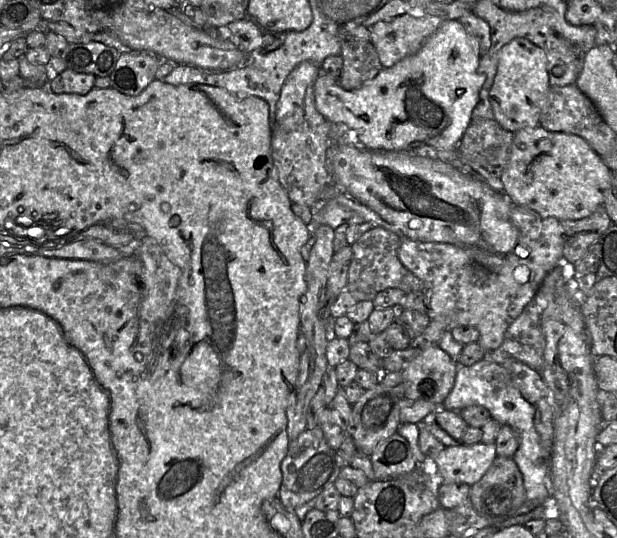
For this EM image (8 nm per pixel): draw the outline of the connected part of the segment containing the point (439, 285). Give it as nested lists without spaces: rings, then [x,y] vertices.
[[[511,202],[510,215],[513,224],[518,230],[519,238],[514,249],[505,256],[501,257],[502,265],[497,271],[491,271],[481,266],[469,255],[467,250],[452,244],[423,242],[423,241],[413,240],[407,237],[402,237],[401,244],[398,248],[398,258],[400,262],[403,264],[405,268],[407,268],[410,272],[412,272],[423,283],[423,294],[425,298],[425,305],[427,307],[427,314],[430,320],[433,320],[436,317],[447,317],[449,319],[447,331],[450,332],[458,326],[471,326],[476,328],[480,334],[480,337],[477,342],[484,350],[485,356],[488,352],[493,351],[501,346],[505,333],[509,328],[509,326],[521,314],[523,308],[534,298],[547,274],[551,272],[558,264],[560,264],[563,259],[564,234],[563,234],[563,228],[558,219],[554,217],[541,217],[535,211],[528,209],[524,206],[514,204],[513,202]]]

